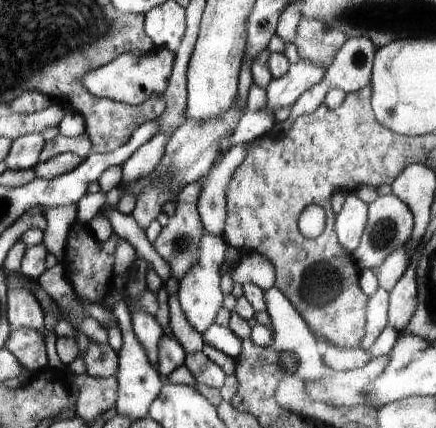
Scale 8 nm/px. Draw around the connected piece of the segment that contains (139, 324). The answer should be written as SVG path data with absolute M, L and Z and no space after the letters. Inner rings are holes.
M135 311L131 315L133 333L143 346L147 359L157 373L161 375L157 367L157 349L159 349L159 339L164 334L163 328L157 324L155 318L144 311Z

